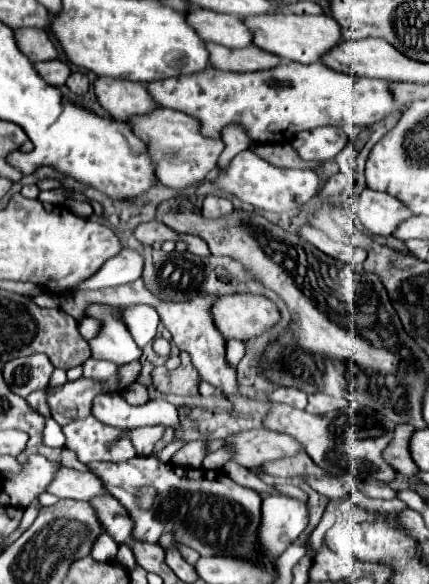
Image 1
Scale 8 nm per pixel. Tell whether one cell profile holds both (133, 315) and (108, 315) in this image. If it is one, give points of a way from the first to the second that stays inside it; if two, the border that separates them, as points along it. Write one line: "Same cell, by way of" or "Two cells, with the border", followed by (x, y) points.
Two cells, with the border (127, 307), (121, 311), (121, 319), (128, 327), (138, 348), (142, 349)

